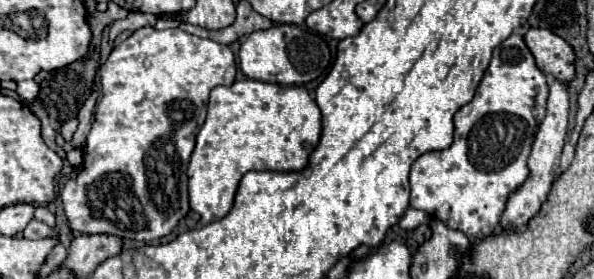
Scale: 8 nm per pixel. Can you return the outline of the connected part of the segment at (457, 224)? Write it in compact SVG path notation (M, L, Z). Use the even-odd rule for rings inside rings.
M511 35L493 51L491 65L483 75L477 93L471 103L461 107L455 117L455 137L447 151L427 151L423 153L411 167L409 183L411 183L411 207L437 217L447 227L465 233L469 239L485 239L499 225L501 213L505 209L505 201L511 191L515 191L529 175L527 157L531 153L531 145L539 125L539 111L543 111L543 103L547 99L549 85L547 77L537 69L531 51L527 49L521 35ZM511 49L511 59L503 51Z

